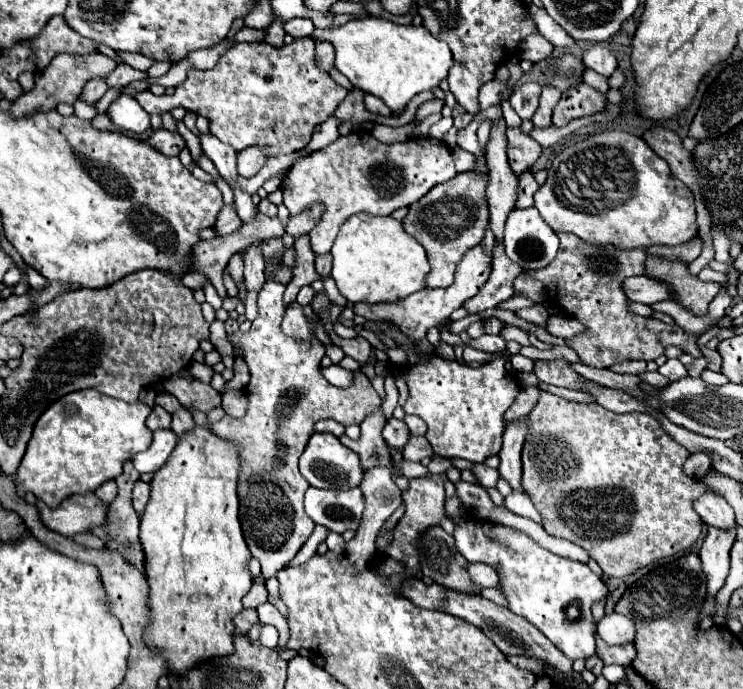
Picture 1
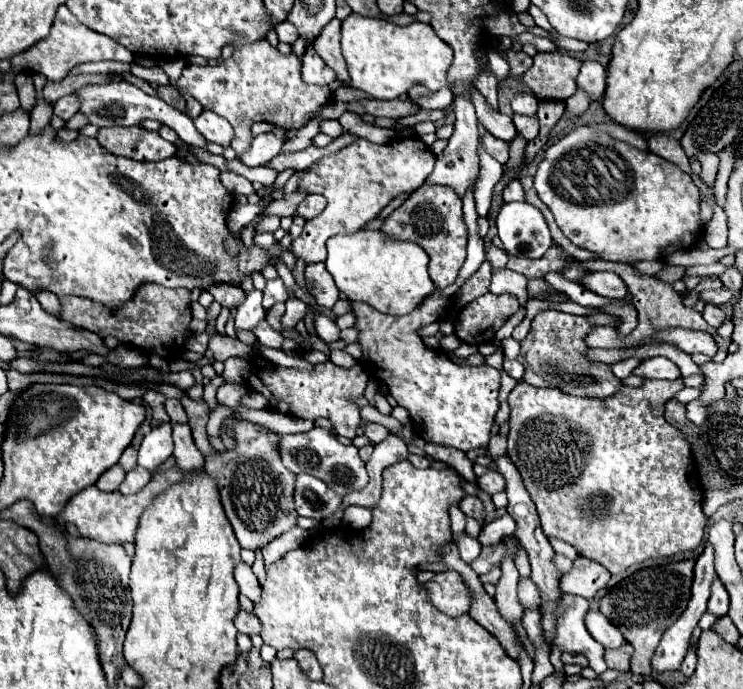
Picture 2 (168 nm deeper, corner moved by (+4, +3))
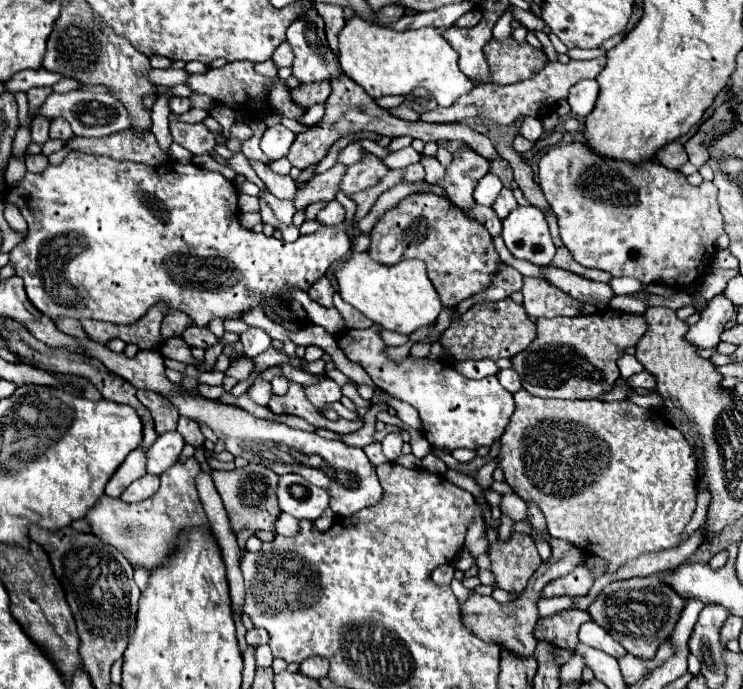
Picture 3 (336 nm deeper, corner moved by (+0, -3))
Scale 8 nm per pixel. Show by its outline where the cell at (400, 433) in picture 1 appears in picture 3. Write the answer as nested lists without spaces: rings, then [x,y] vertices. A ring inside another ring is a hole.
[[[373,404],[370,410],[364,414],[364,426],[362,426],[360,430],[352,432],[352,434],[344,434],[344,436],[342,436],[342,442],[346,442],[348,446],[358,446],[358,448],[364,448],[364,446],[376,442],[376,440],[374,440],[374,434],[376,434],[376,428],[374,428],[376,415],[380,411],[387,410],[388,406],[385,404]]]

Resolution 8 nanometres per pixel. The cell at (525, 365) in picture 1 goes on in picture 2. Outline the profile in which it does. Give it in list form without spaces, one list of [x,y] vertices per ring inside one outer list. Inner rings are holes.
[[[504,358],[504,366],[502,366],[502,370],[504,370],[506,374],[510,374],[514,380],[522,380],[524,368],[522,368],[522,364],[520,364],[518,360],[508,360],[508,358]]]

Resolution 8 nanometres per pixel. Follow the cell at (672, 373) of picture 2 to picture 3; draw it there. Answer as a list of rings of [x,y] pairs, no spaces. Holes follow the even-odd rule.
[[[644,370],[644,372],[638,372],[638,374],[630,376],[630,378],[628,378],[628,384],[630,384],[632,388],[654,390],[654,388],[656,388],[656,378],[654,378],[654,374],[650,374],[648,370]]]

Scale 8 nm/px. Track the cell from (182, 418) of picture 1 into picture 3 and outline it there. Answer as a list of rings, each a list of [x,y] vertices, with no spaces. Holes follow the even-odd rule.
[[[204,470],[198,472],[196,476],[196,488],[198,488],[198,496],[202,500],[202,506],[204,506],[204,512],[210,520],[210,526],[212,526],[212,532],[220,544],[220,550],[222,550],[222,558],[224,558],[224,564],[226,564],[226,572],[228,572],[228,582],[230,582],[230,598],[232,598],[232,610],[234,610],[234,622],[236,627],[236,637],[241,653],[248,647],[246,642],[246,628],[242,624],[242,606],[244,606],[244,580],[242,580],[242,572],[240,572],[240,552],[238,552],[238,544],[236,544],[236,536],[232,534],[230,526],[228,526],[228,516],[226,516],[226,510],[220,502],[220,496],[214,488],[214,482],[212,482],[212,476]]]

